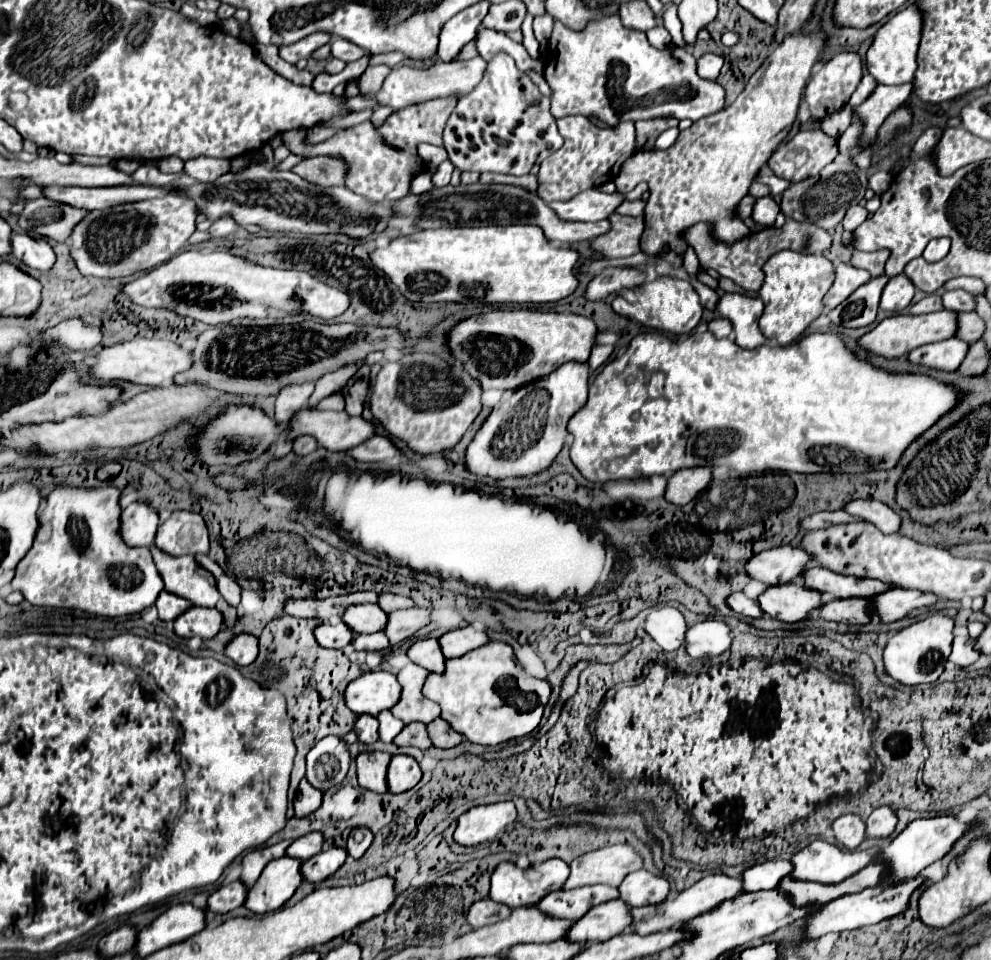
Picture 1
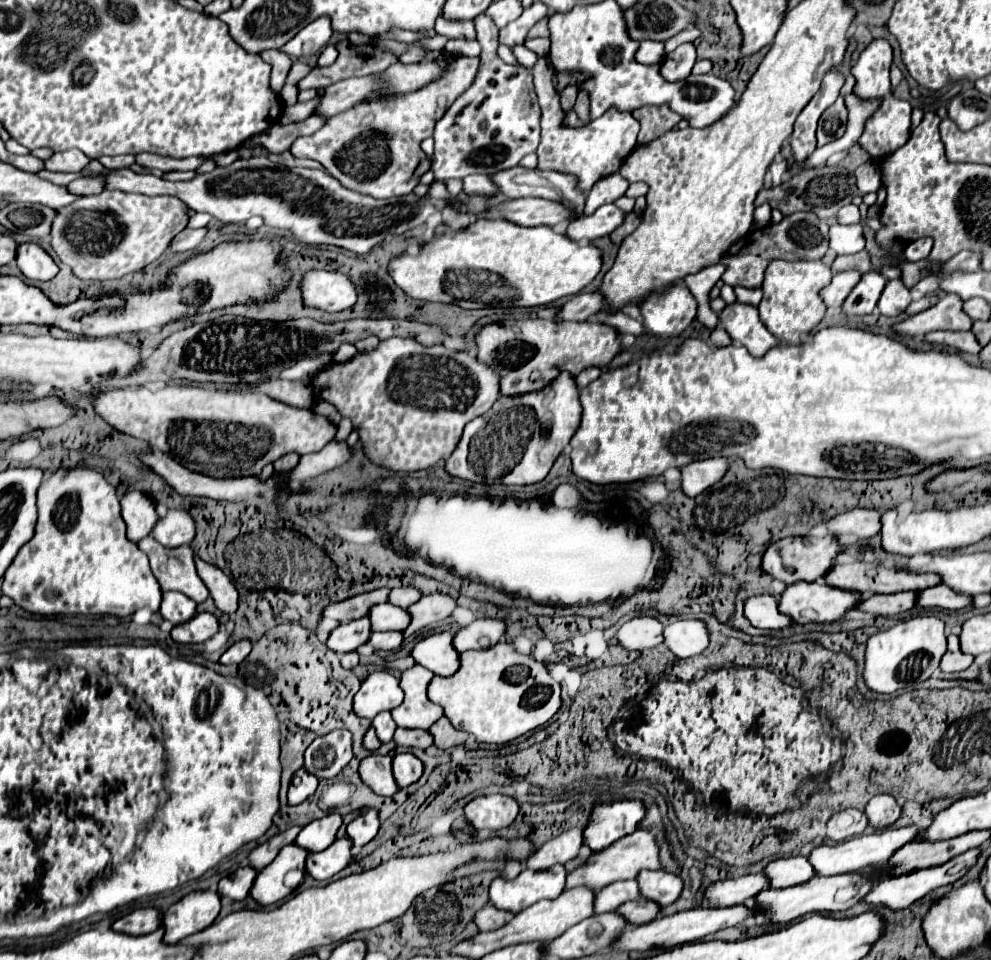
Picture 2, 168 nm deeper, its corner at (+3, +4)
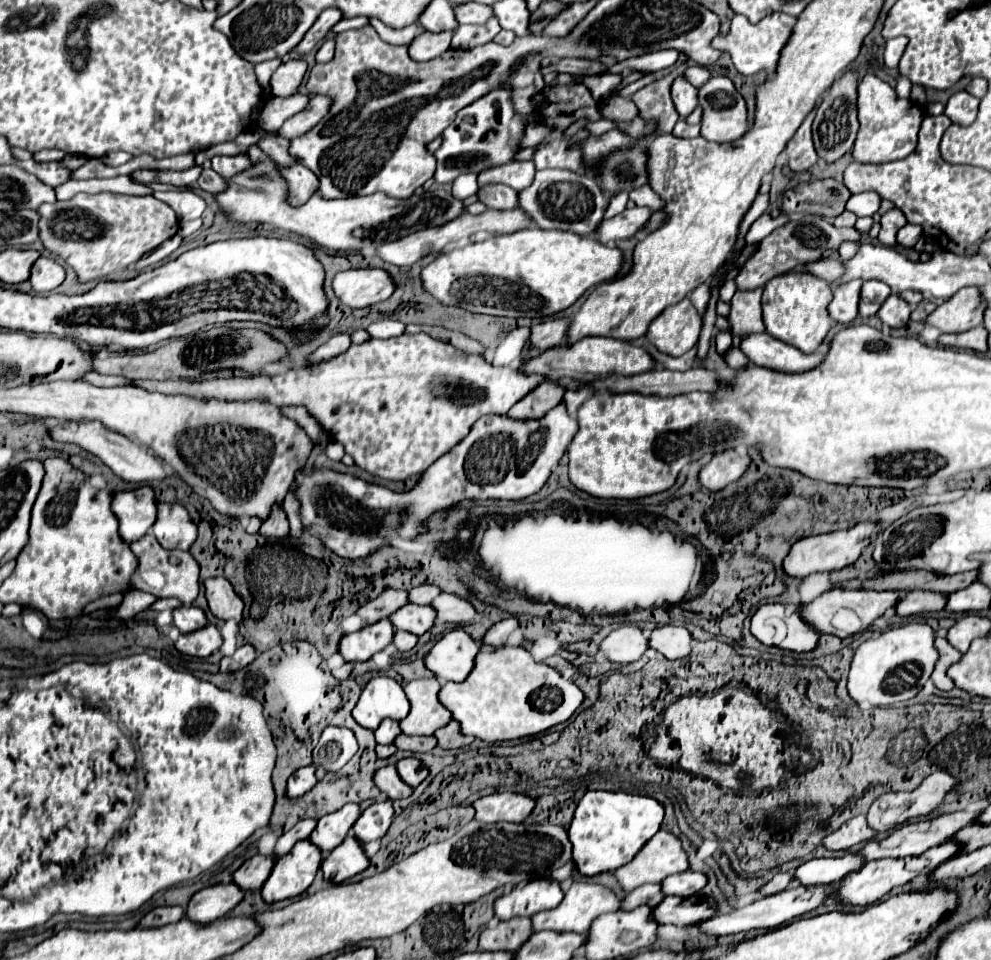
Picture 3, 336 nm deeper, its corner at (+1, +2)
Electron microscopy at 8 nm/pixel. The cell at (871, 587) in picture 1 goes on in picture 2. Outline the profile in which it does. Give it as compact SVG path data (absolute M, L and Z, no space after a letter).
M855 561L851 565L835 565L827 575L825 583L851 593L861 593L865 597L875 593L901 593L901 591L921 591L931 585L941 583L939 575L923 573L913 575L901 569L887 569L879 563Z

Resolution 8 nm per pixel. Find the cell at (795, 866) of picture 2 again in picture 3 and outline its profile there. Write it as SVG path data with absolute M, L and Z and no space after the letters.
M847 853L841 859L811 859L795 869L795 881L801 885L833 885L847 873L859 871L867 859L859 853Z

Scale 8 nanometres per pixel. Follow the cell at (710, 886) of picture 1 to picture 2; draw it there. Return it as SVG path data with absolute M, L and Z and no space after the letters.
M743 875L737 879L721 879L711 883L705 893L703 901L717 903L719 907L733 907L733 905L753 905L753 897L767 889L767 881L763 875Z

